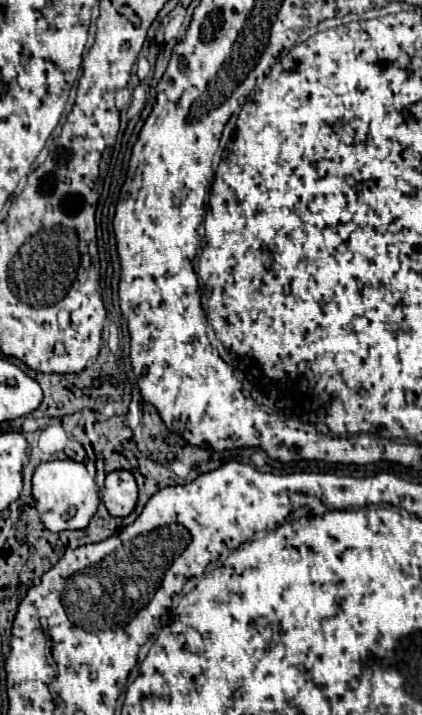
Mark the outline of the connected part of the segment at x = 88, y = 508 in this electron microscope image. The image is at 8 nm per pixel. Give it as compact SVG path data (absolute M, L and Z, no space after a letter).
M69 459L41 463L33 473L33 499L43 525L49 531L85 529L91 517L97 513L97 505L99 505L99 495L97 495L99 489L93 481L95 479L87 473L83 463Z

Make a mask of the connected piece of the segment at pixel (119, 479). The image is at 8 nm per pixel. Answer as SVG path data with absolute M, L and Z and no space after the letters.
M125 469L109 473L101 499L113 517L127 517L137 503L137 483L133 475Z

